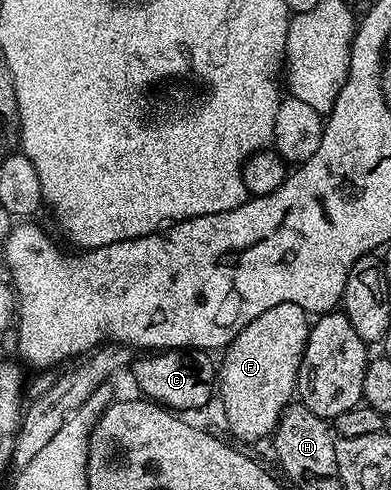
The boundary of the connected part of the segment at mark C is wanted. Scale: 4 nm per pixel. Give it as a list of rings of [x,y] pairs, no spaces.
[[[162,349],[157,353],[146,353],[143,359],[140,357],[135,358],[132,364],[132,372],[134,371],[134,383],[139,387],[141,394],[145,396],[145,398],[149,399],[152,403],[157,403],[159,407],[165,407],[175,413],[186,413],[182,411],[198,411],[201,407],[206,407],[210,403],[210,398],[213,400],[216,395],[216,363],[214,363],[210,358],[212,358],[211,352],[204,351],[201,349]]]

